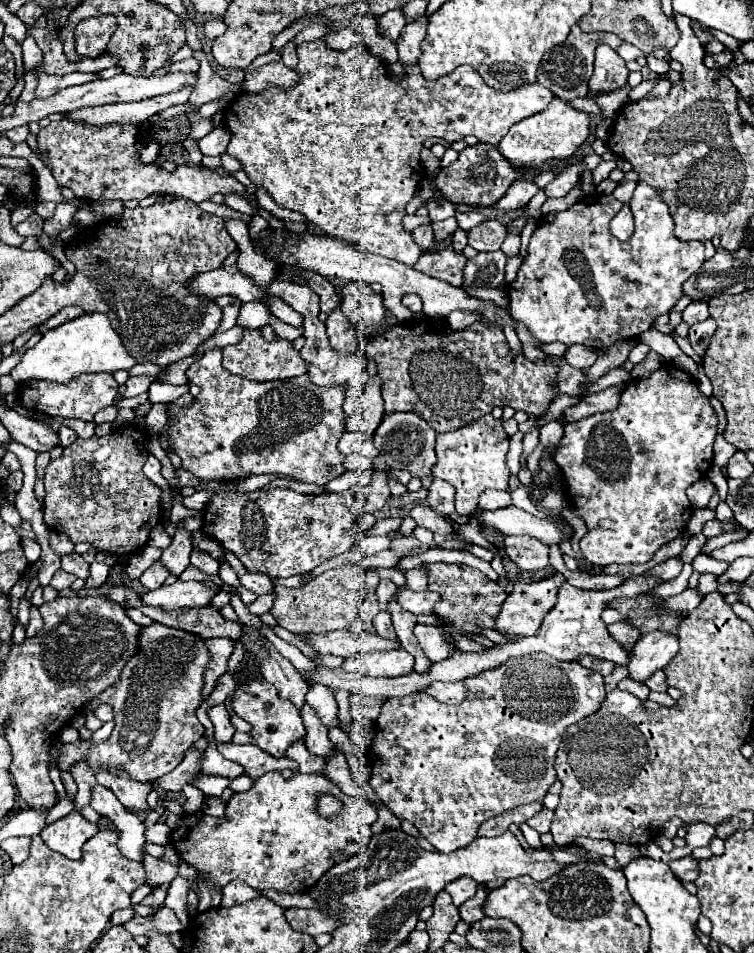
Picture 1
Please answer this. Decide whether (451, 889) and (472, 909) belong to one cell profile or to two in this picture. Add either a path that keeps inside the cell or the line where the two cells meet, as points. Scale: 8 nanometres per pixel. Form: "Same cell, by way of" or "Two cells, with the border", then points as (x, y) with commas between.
Two cells, with the border (458, 907), (461, 906), (463, 902), (469, 900), (469, 898), (473, 898), (473, 896), (477, 893), (478, 888)

